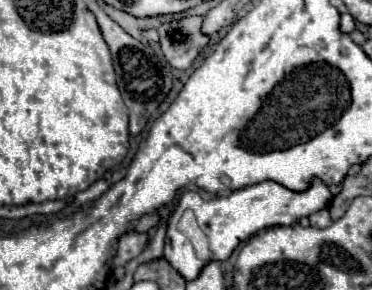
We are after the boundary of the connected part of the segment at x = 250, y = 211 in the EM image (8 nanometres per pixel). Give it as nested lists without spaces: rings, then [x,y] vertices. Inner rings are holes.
[[[314,178],[308,186],[308,190],[294,192],[278,182],[260,182],[242,190],[234,190],[228,196],[214,198],[204,202],[196,192],[184,192],[180,200],[180,208],[190,208],[202,228],[202,232],[208,236],[208,246],[212,252],[212,260],[228,260],[228,256],[234,252],[234,248],[256,234],[258,230],[264,230],[268,226],[290,226],[302,216],[310,216],[316,210],[322,210],[330,204],[332,194],[324,182]]]

